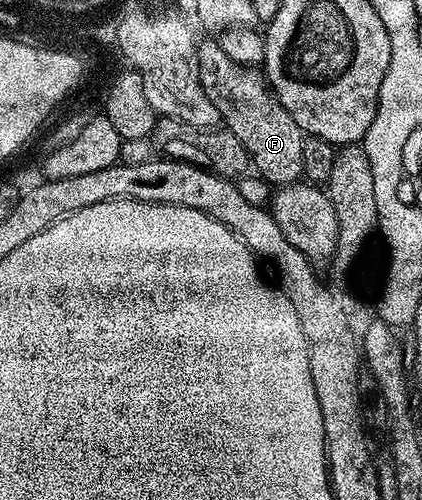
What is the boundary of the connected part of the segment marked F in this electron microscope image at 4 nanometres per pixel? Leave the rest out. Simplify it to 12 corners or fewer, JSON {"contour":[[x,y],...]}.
{"contour":[[197,43],[225,129],[275,187],[303,177],[302,129],[263,71]]}

